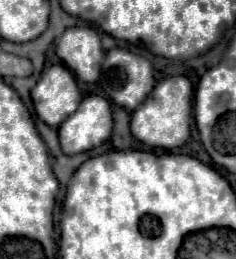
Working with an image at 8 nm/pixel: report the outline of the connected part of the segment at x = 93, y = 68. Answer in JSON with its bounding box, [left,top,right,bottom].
[56,27,104,83]

